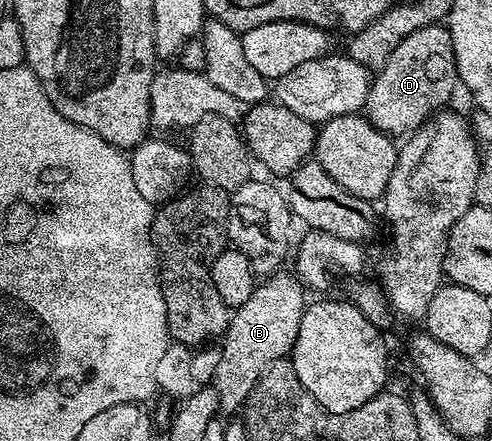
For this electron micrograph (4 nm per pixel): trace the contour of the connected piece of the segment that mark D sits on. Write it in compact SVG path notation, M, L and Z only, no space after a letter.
M442 23L425 25L414 30L399 46L383 68L374 73L367 95L365 115L367 121L386 136L410 137L423 127L436 112L446 109L460 83L457 58L453 54L450 27Z

